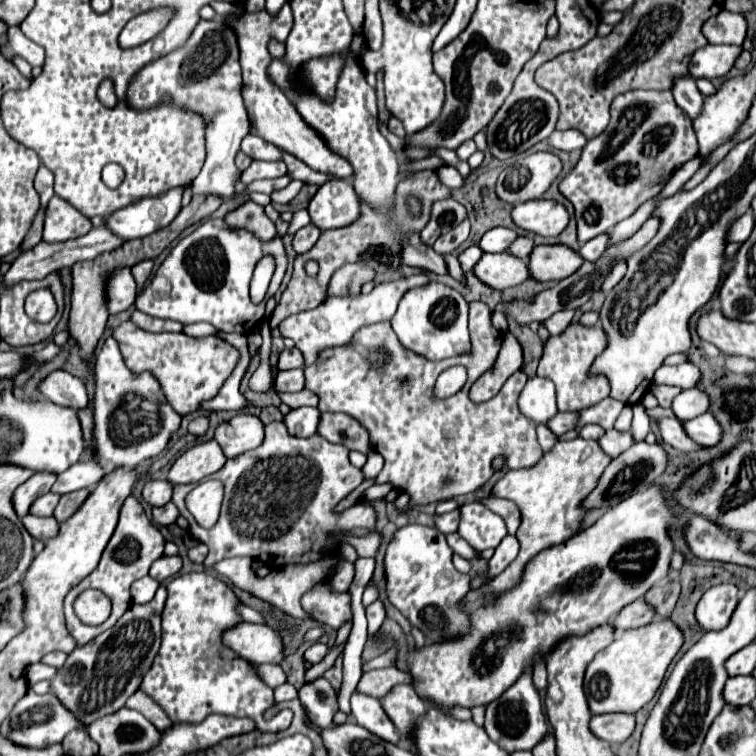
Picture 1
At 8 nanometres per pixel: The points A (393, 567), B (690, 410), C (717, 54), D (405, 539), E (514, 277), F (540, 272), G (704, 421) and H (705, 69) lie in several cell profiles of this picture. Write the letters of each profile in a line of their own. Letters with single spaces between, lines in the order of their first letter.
A D
B
C H
E
F
G

